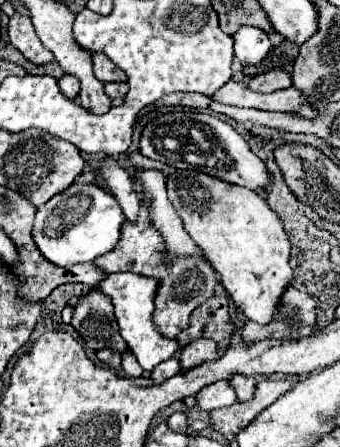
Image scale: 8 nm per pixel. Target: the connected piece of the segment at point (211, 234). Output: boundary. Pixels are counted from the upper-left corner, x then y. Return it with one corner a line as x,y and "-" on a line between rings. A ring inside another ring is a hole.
193,170
171,174
167,178
167,194
185,230
219,274
219,282
233,304
251,322
273,322
281,296
293,280
293,270
289,266
289,238
269,204
247,188
237,188

